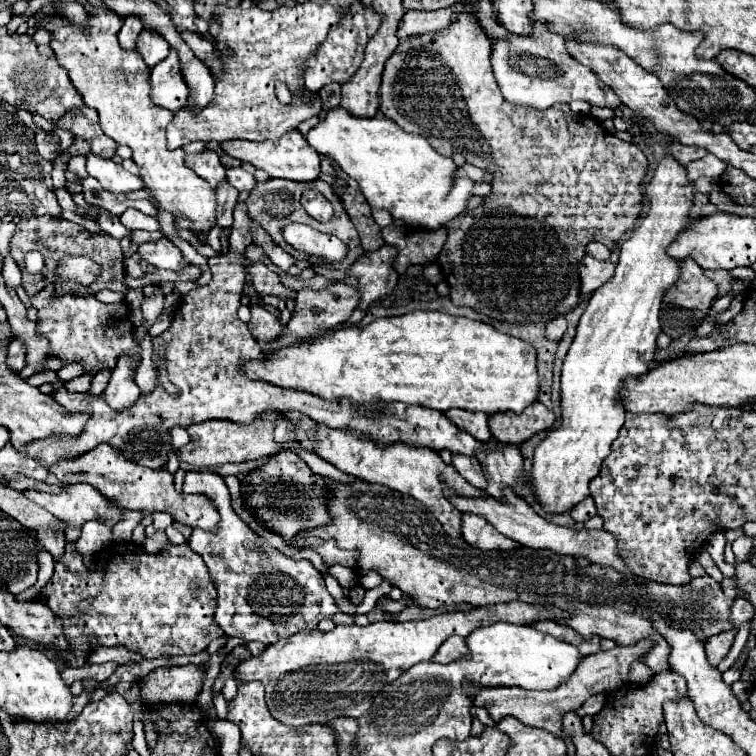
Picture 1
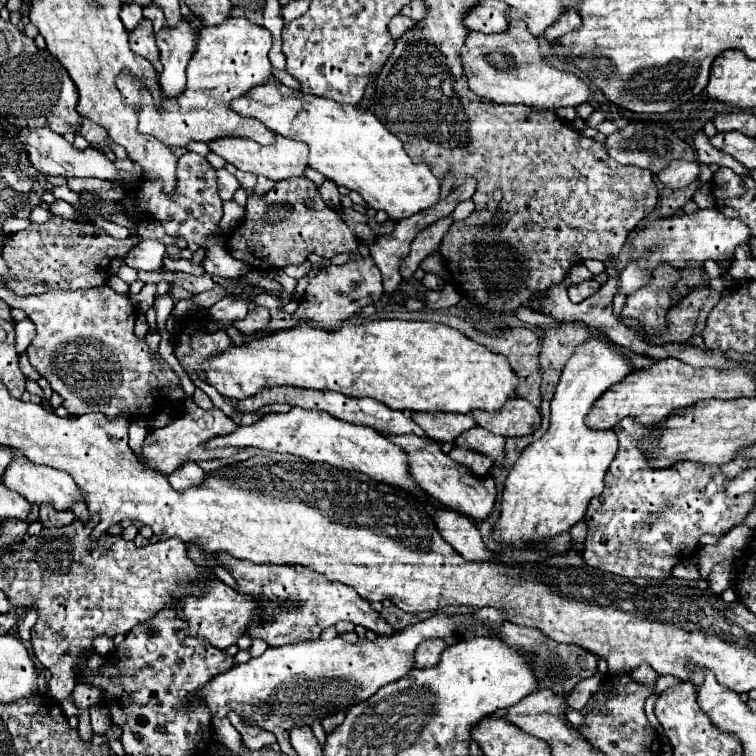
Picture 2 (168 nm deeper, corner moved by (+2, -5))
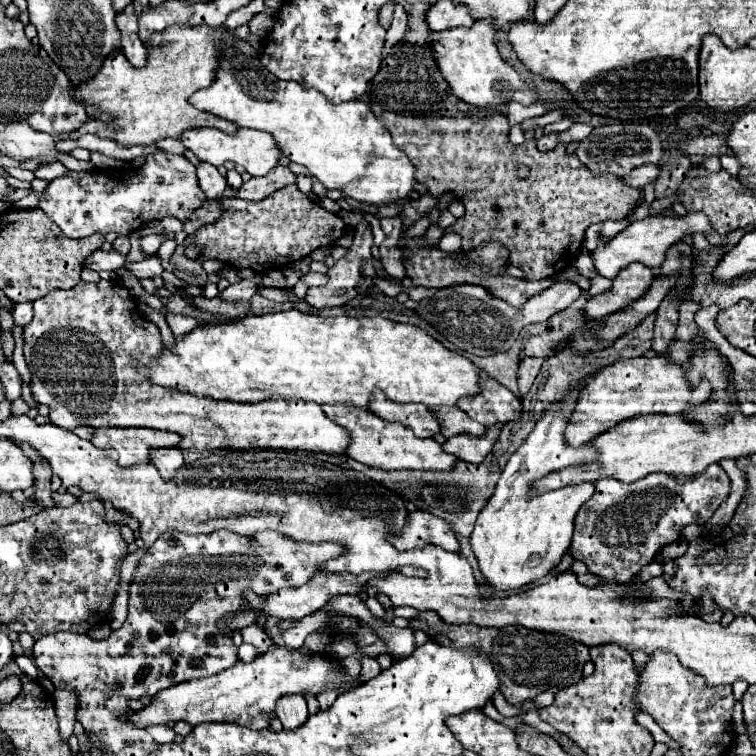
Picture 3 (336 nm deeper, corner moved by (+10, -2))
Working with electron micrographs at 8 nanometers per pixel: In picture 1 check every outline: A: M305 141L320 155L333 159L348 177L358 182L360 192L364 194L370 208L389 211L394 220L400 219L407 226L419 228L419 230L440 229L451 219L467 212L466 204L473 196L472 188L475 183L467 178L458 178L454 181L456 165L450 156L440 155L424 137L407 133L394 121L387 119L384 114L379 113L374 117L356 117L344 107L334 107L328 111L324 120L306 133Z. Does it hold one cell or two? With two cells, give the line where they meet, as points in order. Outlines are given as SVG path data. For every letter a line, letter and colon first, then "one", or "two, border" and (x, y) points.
A: one

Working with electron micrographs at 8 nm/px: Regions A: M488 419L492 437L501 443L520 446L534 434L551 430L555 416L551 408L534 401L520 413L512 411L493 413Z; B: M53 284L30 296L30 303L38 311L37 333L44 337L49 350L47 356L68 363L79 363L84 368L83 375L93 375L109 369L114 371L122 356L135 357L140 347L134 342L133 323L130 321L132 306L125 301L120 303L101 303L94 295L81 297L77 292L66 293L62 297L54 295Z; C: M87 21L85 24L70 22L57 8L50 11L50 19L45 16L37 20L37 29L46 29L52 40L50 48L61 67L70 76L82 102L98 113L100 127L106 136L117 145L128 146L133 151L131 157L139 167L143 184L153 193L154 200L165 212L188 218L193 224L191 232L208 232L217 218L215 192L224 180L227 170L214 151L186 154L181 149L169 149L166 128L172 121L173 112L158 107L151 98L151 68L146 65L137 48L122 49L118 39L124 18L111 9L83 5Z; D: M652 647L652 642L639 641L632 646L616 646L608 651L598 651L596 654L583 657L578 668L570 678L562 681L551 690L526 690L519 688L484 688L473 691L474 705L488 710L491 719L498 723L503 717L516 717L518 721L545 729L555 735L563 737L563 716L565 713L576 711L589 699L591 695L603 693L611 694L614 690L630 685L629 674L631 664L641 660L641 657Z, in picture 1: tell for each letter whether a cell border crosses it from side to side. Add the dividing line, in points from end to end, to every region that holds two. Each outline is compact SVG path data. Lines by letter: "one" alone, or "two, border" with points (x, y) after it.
A: one
B: one
C: two, border (185, 155), (183, 162), (204, 180), (214, 192)
D: one

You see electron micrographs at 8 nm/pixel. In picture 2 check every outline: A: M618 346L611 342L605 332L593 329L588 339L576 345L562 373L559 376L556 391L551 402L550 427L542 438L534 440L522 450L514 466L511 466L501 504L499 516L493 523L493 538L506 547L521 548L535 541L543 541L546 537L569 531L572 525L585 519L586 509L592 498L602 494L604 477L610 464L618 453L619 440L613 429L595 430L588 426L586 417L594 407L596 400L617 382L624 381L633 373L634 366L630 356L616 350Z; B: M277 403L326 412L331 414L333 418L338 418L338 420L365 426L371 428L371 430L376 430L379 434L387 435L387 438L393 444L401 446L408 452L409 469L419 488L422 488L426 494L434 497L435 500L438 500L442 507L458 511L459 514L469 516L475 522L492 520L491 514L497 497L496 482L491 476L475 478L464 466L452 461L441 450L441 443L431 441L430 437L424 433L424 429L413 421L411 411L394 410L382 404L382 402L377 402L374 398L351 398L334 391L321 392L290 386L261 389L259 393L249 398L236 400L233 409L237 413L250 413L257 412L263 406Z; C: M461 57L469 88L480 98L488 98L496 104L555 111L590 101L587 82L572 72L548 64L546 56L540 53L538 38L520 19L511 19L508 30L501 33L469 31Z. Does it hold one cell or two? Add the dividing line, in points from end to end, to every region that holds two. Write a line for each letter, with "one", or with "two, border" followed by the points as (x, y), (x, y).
A: one
B: two, border (387, 435), (413, 433), (430, 441)
C: one

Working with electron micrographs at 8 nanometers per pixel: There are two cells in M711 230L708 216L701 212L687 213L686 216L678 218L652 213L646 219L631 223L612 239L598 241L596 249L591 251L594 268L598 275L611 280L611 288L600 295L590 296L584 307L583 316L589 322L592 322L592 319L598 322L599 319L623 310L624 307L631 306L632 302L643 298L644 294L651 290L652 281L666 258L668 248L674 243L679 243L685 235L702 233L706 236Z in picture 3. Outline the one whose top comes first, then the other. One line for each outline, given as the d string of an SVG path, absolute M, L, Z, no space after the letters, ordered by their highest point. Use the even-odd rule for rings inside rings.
M701 212L687 213L686 216L678 218L652 213L646 219L631 223L628 228L614 235L612 239L598 241L596 249L591 251L594 268L598 275L610 280L615 279L619 271L632 263L640 263L658 271L664 262L664 258L666 258L668 248L672 247L674 243L679 243L685 235L691 236L694 233L702 233L706 236L708 231L711 230L712 227L708 216L703 215Z
M632 263L619 271L615 279L611 279L611 288L590 296L583 310L583 316L589 322L598 322L599 319L610 315L624 307L631 306L632 302L643 298L651 290L651 284L657 270L640 263Z

